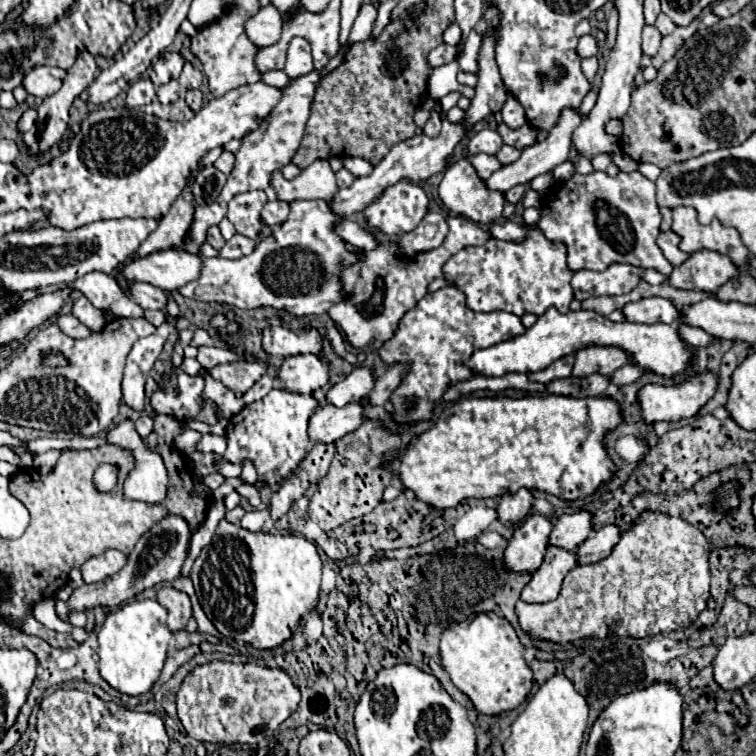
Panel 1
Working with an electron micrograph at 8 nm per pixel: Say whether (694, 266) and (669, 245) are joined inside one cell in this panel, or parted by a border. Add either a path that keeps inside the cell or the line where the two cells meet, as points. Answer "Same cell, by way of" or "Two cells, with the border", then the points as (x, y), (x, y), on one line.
Two cells, with the border (674, 267), (681, 266), (684, 262), (686, 262), (686, 260), (688, 260), (688, 258), (690, 258), (691, 255)

